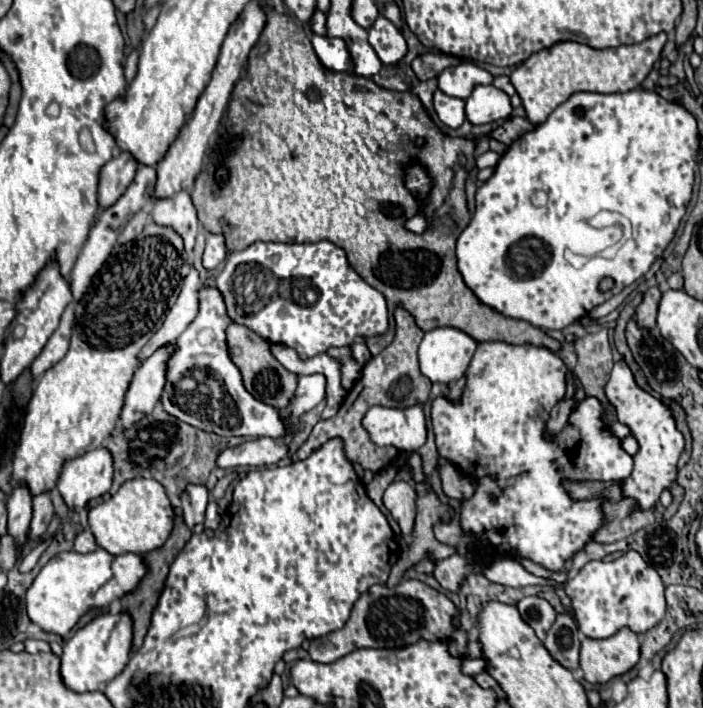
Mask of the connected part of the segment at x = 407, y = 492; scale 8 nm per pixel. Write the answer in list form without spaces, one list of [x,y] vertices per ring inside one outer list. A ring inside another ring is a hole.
[[[394,481],[384,493],[384,505],[398,521],[404,535],[410,535],[414,529],[416,517],[416,491],[406,481]]]

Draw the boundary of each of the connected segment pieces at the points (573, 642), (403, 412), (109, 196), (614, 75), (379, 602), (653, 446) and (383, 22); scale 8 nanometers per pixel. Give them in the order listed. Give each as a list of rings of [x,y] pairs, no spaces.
[[[566,613],[558,615],[550,631],[546,633],[544,647],[552,655],[554,661],[558,661],[562,667],[574,671],[578,669],[578,651],[580,651],[580,639],[578,639],[578,625],[574,619]]]
[[[420,405],[406,409],[370,407],[364,427],[380,447],[392,445],[400,451],[416,451],[426,443],[426,417]]]
[[[120,153],[118,157],[110,159],[106,167],[102,167],[100,187],[98,187],[98,201],[102,209],[110,207],[126,191],[126,187],[136,175],[136,169],[138,169],[138,163],[126,153]]]
[[[658,33],[636,45],[620,45],[608,49],[592,49],[590,45],[562,41],[552,49],[542,49],[534,53],[528,61],[520,63],[510,81],[516,87],[516,93],[522,99],[526,115],[530,123],[540,125],[548,119],[548,115],[564,103],[572,93],[592,91],[592,93],[622,93],[640,87],[640,83],[650,73],[654,61],[660,57],[660,51],[666,43],[666,33]]]
[[[406,579],[398,583],[394,589],[388,589],[386,585],[374,585],[358,599],[346,625],[340,631],[332,631],[324,637],[312,639],[308,653],[310,659],[316,663],[334,663],[340,657],[352,653],[356,647],[390,649],[416,643],[418,639],[448,639],[454,631],[454,611],[456,607],[446,595],[414,579]]]
[[[618,361],[614,365],[604,391],[606,391],[608,403],[618,413],[618,421],[626,425],[632,437],[638,441],[638,453],[634,455],[634,469],[622,481],[622,495],[632,499],[636,503],[636,509],[640,511],[654,509],[658,505],[660,493],[666,487],[670,487],[676,479],[676,461],[684,449],[684,437],[676,429],[670,409],[636,385],[634,375],[624,361]]]
[[[380,15],[368,29],[368,41],[384,65],[392,65],[406,55],[406,41],[398,27]]]

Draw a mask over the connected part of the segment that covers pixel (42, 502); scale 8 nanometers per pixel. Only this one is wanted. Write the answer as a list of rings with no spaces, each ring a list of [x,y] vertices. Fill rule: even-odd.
[[[48,493],[38,495],[32,501],[32,521],[30,521],[30,533],[28,533],[30,537],[28,539],[42,539],[42,535],[46,533],[46,529],[52,521],[52,515],[54,515],[54,507],[52,507]]]

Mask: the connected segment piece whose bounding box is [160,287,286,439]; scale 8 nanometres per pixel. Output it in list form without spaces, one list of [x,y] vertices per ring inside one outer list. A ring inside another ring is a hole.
[[[202,287],[198,291],[200,311],[188,329],[176,339],[176,349],[166,363],[166,385],[162,391],[164,411],[196,429],[222,437],[272,437],[280,439],[286,429],[278,411],[254,399],[242,385],[238,367],[230,361],[226,349],[226,327],[232,323],[224,297],[218,287]]]

